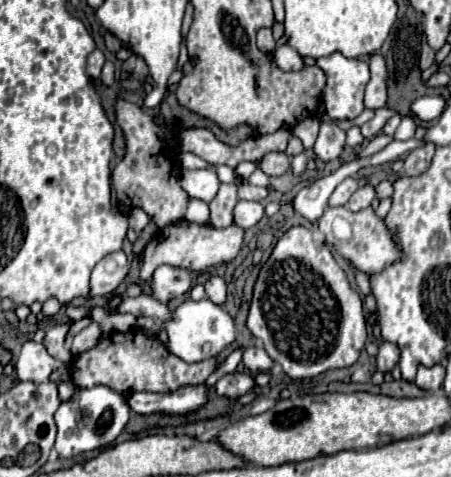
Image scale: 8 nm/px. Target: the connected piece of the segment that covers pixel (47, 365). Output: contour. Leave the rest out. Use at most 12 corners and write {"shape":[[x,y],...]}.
{"shape":[[34,340],[16,360],[18,380],[44,382],[56,360]]}

